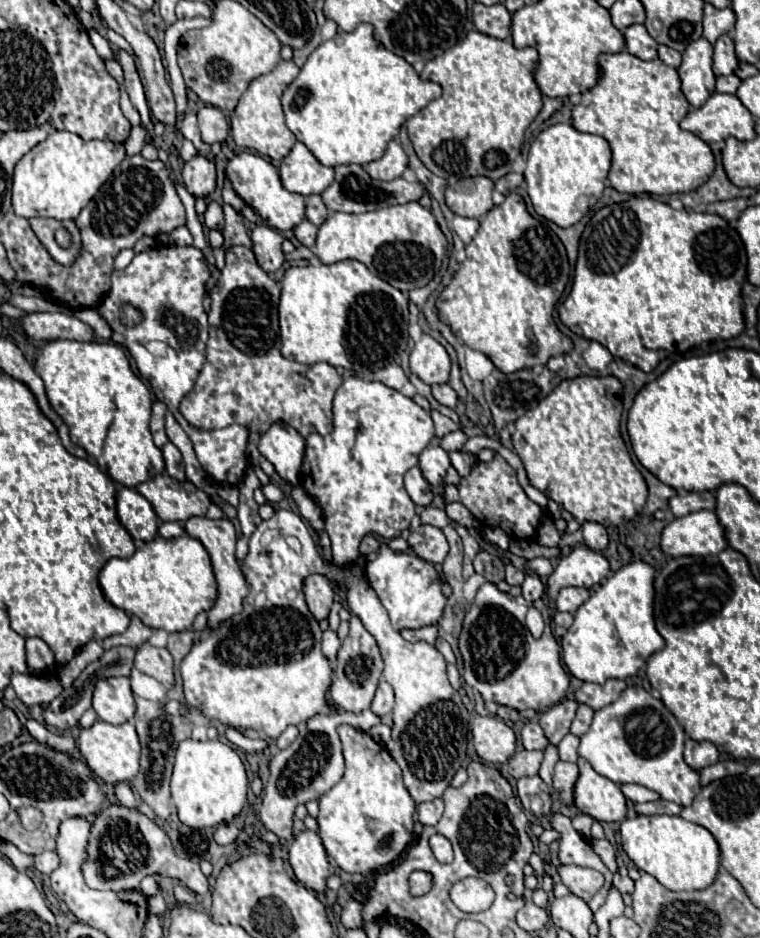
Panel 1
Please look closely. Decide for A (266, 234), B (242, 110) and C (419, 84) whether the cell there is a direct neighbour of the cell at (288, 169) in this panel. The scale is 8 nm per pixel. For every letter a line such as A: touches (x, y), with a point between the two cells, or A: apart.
A: apart
B: touches (289, 153)
C: touches (313, 154)

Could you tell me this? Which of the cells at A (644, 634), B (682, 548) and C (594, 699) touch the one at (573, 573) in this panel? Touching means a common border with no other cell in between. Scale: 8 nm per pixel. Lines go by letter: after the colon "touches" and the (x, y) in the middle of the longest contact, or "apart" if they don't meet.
A: touches (601, 581)
B: apart
C: apart

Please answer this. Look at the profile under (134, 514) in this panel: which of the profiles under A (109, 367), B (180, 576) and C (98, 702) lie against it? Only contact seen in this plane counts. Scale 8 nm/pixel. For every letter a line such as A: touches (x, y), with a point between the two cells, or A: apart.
A: touches (127, 486)
B: touches (148, 540)
C: apart

